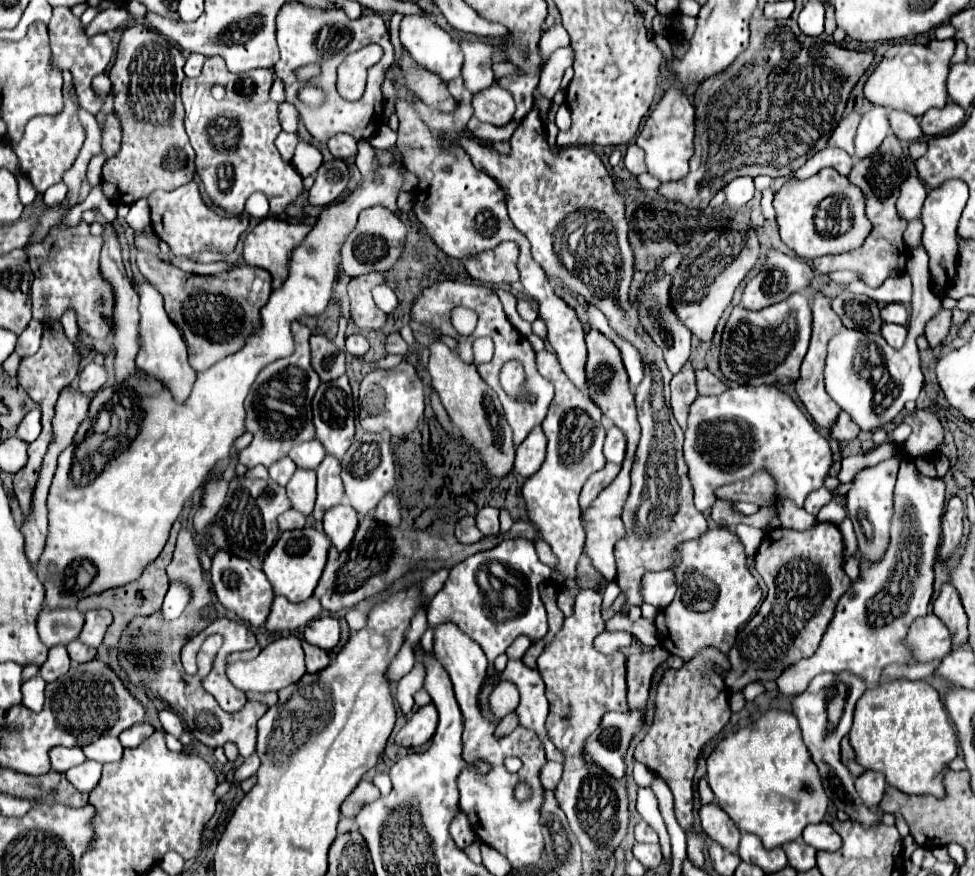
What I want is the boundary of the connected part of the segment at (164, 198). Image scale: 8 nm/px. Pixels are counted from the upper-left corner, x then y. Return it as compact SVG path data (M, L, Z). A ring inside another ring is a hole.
M194 180L172 192L162 192L162 190L152 192L148 196L148 204L152 212L152 228L156 236L170 246L170 254L174 256L180 256L180 254L188 256L194 252L202 252L206 244L212 244L220 254L228 254L234 250L238 236L247 231L251 220L251 217L244 212L228 218L218 217L214 210L200 198L198 184Z

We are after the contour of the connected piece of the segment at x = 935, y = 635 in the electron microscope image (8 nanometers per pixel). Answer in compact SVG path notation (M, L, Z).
M934 614L916 618L904 638L904 644L912 652L912 660L920 664L942 660L952 650L950 632Z

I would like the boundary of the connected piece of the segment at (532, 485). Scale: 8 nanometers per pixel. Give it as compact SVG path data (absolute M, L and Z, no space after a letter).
M550 350L536 352L536 368L546 380L554 384L556 394L550 404L548 416L542 422L542 430L548 438L546 460L542 468L522 484L522 498L526 502L530 522L538 528L542 540L550 544L554 556L558 558L556 570L566 580L574 580L576 564L586 540L586 534L580 522L578 496L584 482L590 478L590 474L602 470L606 464L606 458L602 454L606 432L600 424L600 418L602 418L600 408L592 404L588 394L582 394L580 390L576 390L576 386L562 372L554 352Z

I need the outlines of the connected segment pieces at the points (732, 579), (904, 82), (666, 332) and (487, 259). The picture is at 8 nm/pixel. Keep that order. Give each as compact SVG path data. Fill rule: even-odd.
M712 528L712 530L704 532L704 536L700 536L698 540L688 540L688 542L680 544L678 550L680 550L680 564L670 568L676 576L678 592L676 592L672 604L662 610L666 630L668 630L666 638L662 640L662 646L668 652L680 656L682 660L692 660L692 656L696 656L698 650L708 648L708 646L718 648L720 652L728 654L736 640L736 634L756 614L758 604L762 600L762 590L760 590L756 578L746 568L744 546L738 540L738 536L734 532L730 532L728 528Z
M930 40L926 46L922 44L894 44L888 48L888 52L882 56L880 64L874 68L874 72L868 76L864 84L864 98L872 102L874 106L890 108L890 110L904 110L912 116L922 116L928 108L942 108L948 102L946 94L946 76L950 70L950 58L954 54L954 40Z
M648 274L646 276L646 282L650 284L648 288L642 288L636 296L636 308L638 308L638 316L640 316L640 324L646 328L646 332L652 336L652 340L662 348L664 352L664 360L668 364L668 370L672 374L678 374L680 368L686 364L688 356L690 356L690 330L676 318L676 314L672 312L670 306L670 294L668 294L668 288L670 288L670 282L672 282L672 276L666 276L662 280L656 280L654 274Z
M504 242L496 246L496 250L482 252L480 256L472 256L464 262L468 274L482 282L492 286L508 286L520 280L516 260L518 260L518 248L512 242Z

